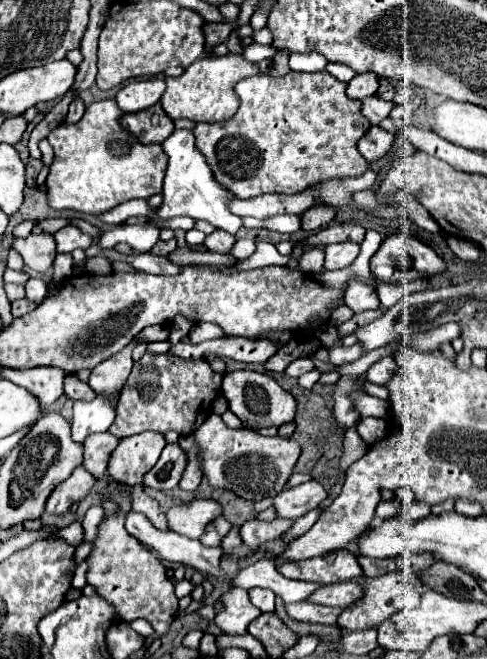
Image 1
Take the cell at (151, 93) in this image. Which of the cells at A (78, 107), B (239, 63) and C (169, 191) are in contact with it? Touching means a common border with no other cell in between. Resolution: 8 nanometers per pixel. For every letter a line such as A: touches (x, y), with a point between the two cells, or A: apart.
A: apart
B: touches (164, 90)
C: apart

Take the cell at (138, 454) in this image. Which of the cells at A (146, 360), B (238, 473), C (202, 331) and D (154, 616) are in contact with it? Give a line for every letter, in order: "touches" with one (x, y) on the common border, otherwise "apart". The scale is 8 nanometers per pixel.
A: touches (142, 432)
B: apart
C: apart
D: touches (118, 481)

